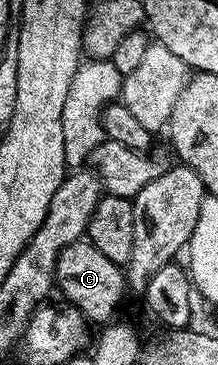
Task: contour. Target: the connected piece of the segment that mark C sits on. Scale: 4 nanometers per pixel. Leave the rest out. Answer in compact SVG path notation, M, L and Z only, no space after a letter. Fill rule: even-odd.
M81 238L66 246L62 254L58 254L54 284L58 292L60 288L61 294L68 299L65 301L71 307L77 308L85 320L93 325L103 326L117 315L115 312L124 300L126 272L121 265L110 262L110 258L106 258L106 254L98 250L98 246L94 246L86 238Z

